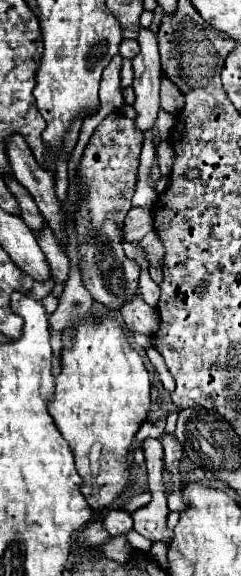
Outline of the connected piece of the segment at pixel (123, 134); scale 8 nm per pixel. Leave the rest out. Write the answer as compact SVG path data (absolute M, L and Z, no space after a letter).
M110 114L94 130L80 160L80 180L86 188L76 212L80 272L92 298L110 310L118 310L124 304L124 298L136 294L138 288L140 270L136 270L136 264L128 262L124 256L120 226L134 196L142 140L144 134L136 128L134 120L120 118L120 114Z

